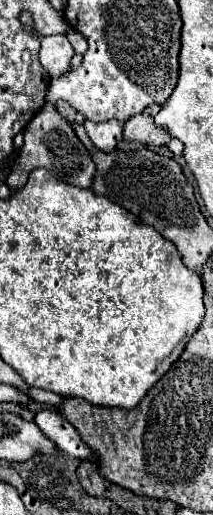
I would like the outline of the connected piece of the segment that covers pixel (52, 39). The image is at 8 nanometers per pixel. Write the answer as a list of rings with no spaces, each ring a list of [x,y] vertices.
[[[50,35],[42,39],[42,49],[40,49],[40,63],[52,77],[60,77],[74,55],[72,45],[68,43],[66,35]]]

